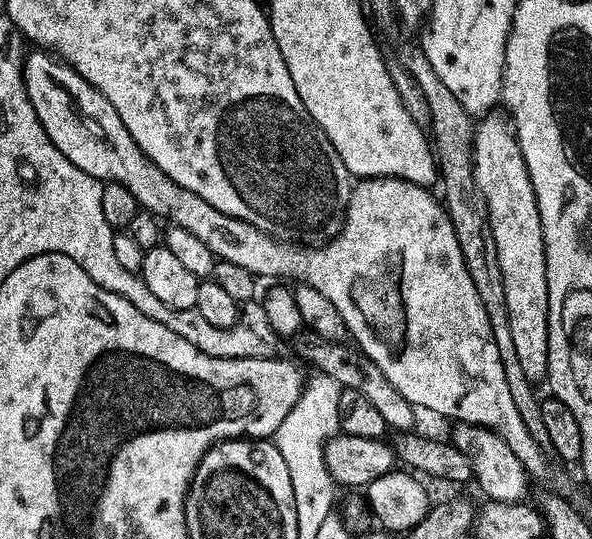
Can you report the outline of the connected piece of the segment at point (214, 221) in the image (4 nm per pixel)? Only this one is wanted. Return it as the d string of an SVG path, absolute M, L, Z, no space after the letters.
M33 50L22 61L21 69L27 98L37 112L39 123L45 128L50 142L71 164L99 181L121 183L146 213L154 214L161 220L167 217L172 225L185 228L205 244L218 261L241 266L257 278L289 280L287 278L293 276L296 281L324 293L341 313L348 335L360 353L377 364L389 384L393 384L393 388L412 406L455 422L475 423L497 432L516 453L517 460L521 461L532 481L537 480L546 491L565 499L575 496L575 482L565 470L567 468L546 447L537 444L514 406L500 362L500 352L494 343L493 328L489 327L489 316L485 316L485 308L477 297L477 288L473 288L473 276L469 276L469 268L465 268L465 256L461 252L461 244L457 242L456 230L446 207L436 197L434 199L426 187L403 178L360 179L352 187L343 226L330 241L307 247L278 240L247 221L229 217L213 208L201 196L181 188L165 176L137 148L136 141L104 94L56 55L45 50Z

